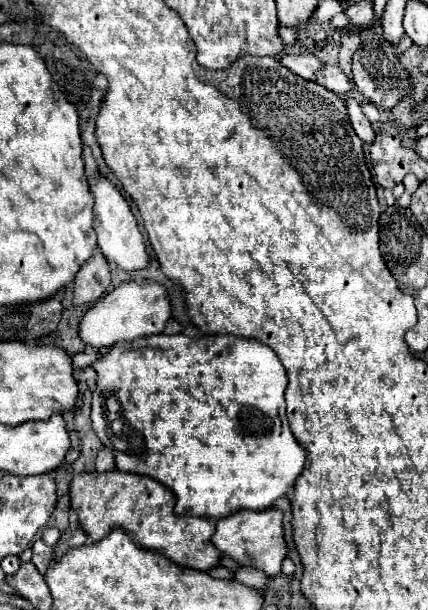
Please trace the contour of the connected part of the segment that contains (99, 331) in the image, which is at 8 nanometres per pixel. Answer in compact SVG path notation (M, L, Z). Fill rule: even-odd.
M124 282L110 294L100 298L80 320L80 340L92 348L110 348L116 342L130 342L134 338L160 334L166 320L170 318L170 304L166 300L166 290L156 282Z

